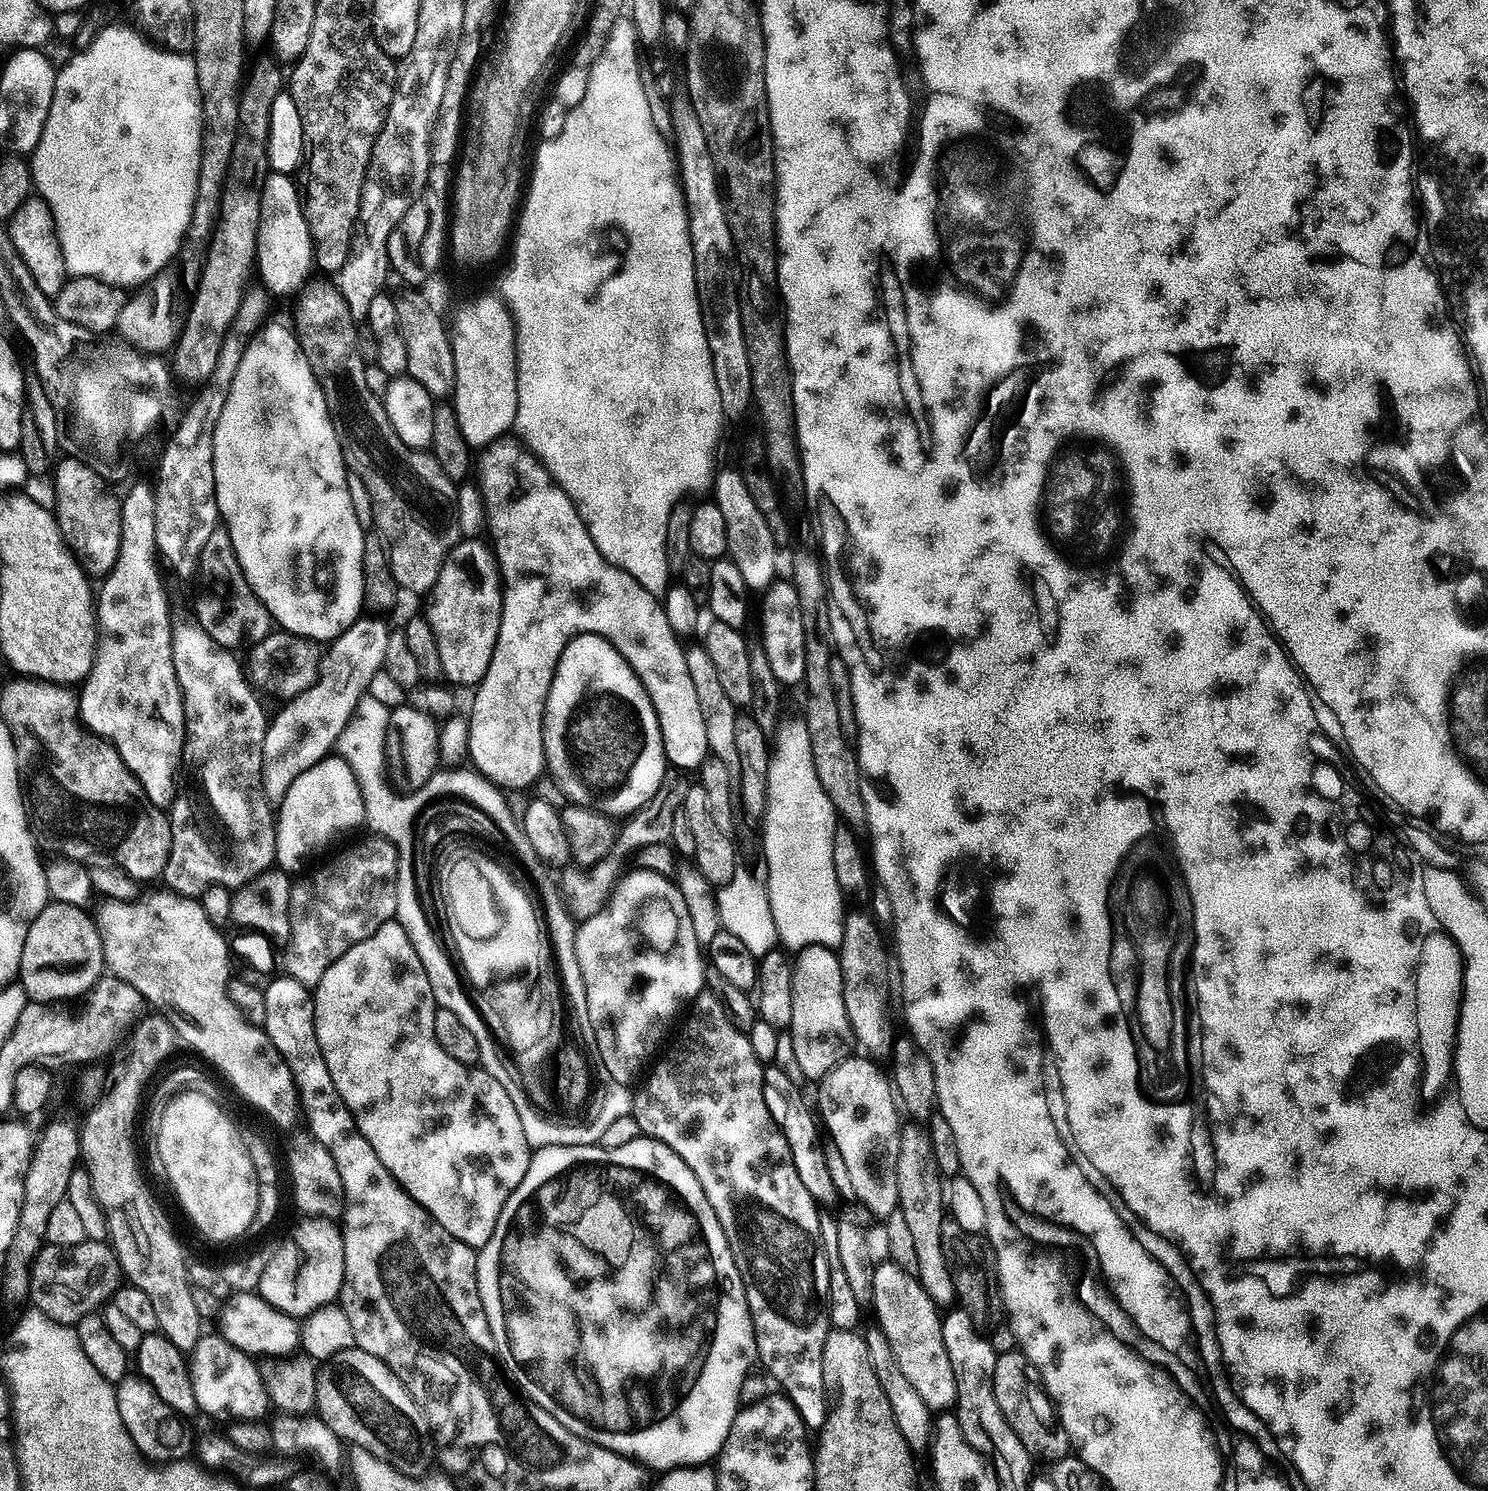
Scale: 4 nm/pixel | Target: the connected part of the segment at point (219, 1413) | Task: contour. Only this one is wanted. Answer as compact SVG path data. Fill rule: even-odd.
M201 1335L190 1353L190 1371L196 1406L201 1413L205 1412L216 1420L224 1420L223 1422L260 1422L270 1412L260 1364L253 1357L238 1350L238 1346L231 1344L224 1336Z

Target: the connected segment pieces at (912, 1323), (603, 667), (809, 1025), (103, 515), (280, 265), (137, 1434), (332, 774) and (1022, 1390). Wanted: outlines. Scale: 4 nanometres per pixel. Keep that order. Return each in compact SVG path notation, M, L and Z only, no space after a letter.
M884 1258L872 1269L872 1298L870 1307L876 1311L875 1323L886 1334L886 1342L890 1342L890 1350L894 1350L894 1358L898 1358L898 1366L906 1379L918 1390L922 1402L926 1402L929 1410L948 1410L956 1403L956 1383L954 1382L954 1366L950 1366L950 1354L946 1354L946 1342L942 1342L941 1309L926 1294L915 1275L894 1261Z
M586 632L573 636L564 647L544 711L544 758L547 771L550 776L552 772L553 778L560 783L559 791L569 801L580 804L599 802L612 814L636 812L663 782L666 761L658 714L650 702L650 694L646 694L626 658L618 654L609 640Z
M806 946L799 949L792 960L792 993L794 994L794 1014L790 1014L790 1022L787 1027L787 1031L792 1038L790 1056L792 1060L796 1059L796 1068L806 1079L812 1080L812 1082L819 1082L823 1076L830 1074L830 1070L834 1070L834 1066L838 1066L847 1056L853 1055L854 1045L856 1044L856 1035L852 1033L850 1018L846 1018L846 1002L842 998L842 966L840 965L839 955L826 946Z
M68 456L60 465L56 468L56 508L54 507L54 515L58 526L60 527L60 533L64 535L64 542L68 545L68 551L72 553L80 562L81 568L88 573L89 577L92 578L103 578L108 575L108 571L112 569L112 566L118 558L118 546L120 545L120 539L122 538L122 518L120 517L120 500L117 497L112 497L112 492L108 489L108 484L95 472L93 465L89 463L87 459L78 458L75 460L74 457Z
M271 171L264 179L259 202L259 228L256 235L256 272L271 295L299 293L311 279L315 247L306 224L299 185L289 173Z
M129 1374L115 1385L118 1414L122 1414L122 1422L130 1434L133 1446L145 1461L156 1466L165 1466L189 1455L190 1444L184 1433L185 1421L139 1375Z
M329 754L308 770L302 770L279 801L275 867L289 874L303 873L309 867L308 860L326 851L343 832L352 832L364 823L362 790L354 770L338 754Z
M1019 1350L999 1353L994 1362L992 1377L994 1398L998 1398L998 1407L1002 1409L1006 1422L1010 1422L1010 1430L1018 1434L1018 1442L1026 1446L1028 1453L1037 1461L1048 1460L1047 1462L1055 1462L1069 1455L1068 1432L1060 1425L1056 1405L1044 1391L1038 1370L1026 1358L1026 1354Z

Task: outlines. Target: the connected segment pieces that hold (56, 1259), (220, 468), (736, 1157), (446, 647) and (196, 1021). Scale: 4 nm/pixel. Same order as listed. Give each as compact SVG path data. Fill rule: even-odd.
M86 1239L74 1247L47 1243L29 1265L29 1301L52 1321L74 1326L82 1317L91 1315L109 1297L112 1286L109 1286L108 1272L111 1268L114 1268L111 1247L103 1241Z
M265 323L264 327L249 339L252 341L244 348L244 354L236 366L236 373L232 376L232 385L229 386L228 392L223 393L224 405L218 414L212 435L216 501L222 526L230 534L230 542L234 542L234 554L242 566L246 582L252 588L252 592L258 594L266 610L270 610L273 621L283 631L303 636L305 640L331 642L362 616L360 607L363 609L366 604L362 578L362 546L366 530L358 522L354 514L354 505L350 502L350 490L346 486L349 470L344 465L344 455L328 413L328 400L324 397L321 381L313 374L295 331L291 327L286 328L282 324L272 323Z
M701 990L696 995L695 1000L690 1005L690 1011L687 1013L687 1016L688 1021L685 1022L684 1029L680 1032L680 1037L676 1041L674 1041L675 1039L671 1041L671 1044L673 1044L672 1049L668 1052L668 1057L665 1060L657 1059L651 1065L647 1075L643 1077L642 1083L635 1089L630 1114L637 1120L643 1135L649 1136L651 1140L662 1142L670 1150L674 1150L674 1154L678 1154L678 1158L682 1158L682 1162L686 1162L686 1166L690 1166L690 1170L694 1170L694 1174L698 1178L698 1182L702 1186L702 1190L706 1194L714 1214L718 1214L718 1222L726 1234L726 1242L734 1254L734 1262L740 1271L740 1277L746 1290L746 1302L750 1310L754 1334L756 1335L756 1355L759 1363L761 1365L764 1363L763 1371L777 1385L780 1386L781 1384L784 1387L782 1389L783 1395L796 1408L805 1429L812 1430L813 1428L813 1430L819 1430L823 1428L826 1422L830 1403L824 1391L824 1379L822 1378L822 1346L826 1346L826 1334L830 1331L830 1325L826 1307L828 1299L828 1267L826 1266L824 1250L820 1247L821 1209L819 1207L816 1208L816 1204L818 1204L817 1197L812 1196L810 1190L806 1190L806 1186L802 1186L802 1178L798 1178L798 1170L794 1170L794 1158L790 1158L790 1148L784 1137L784 1131L780 1128L777 1117L770 1107L769 1097L766 1095L764 1086L765 1065L754 1054L754 1046L750 1046L747 1031L734 1026L734 1022L726 1014L722 1002L718 1002L715 994L707 990Z
M464 538L454 545L432 588L432 605L426 611L426 619L438 642L443 679L452 686L479 684L490 666L500 629L500 609L504 607L500 569L495 551L482 541L480 538Z
M163 890L164 892L152 892L141 895L136 900L104 900L102 908L100 910L100 916L98 915L98 927L100 929L100 937L102 938L102 946L104 947L104 962L107 971L119 978L119 980L125 980L130 986L134 986L138 990L138 994L148 1003L153 1004L155 1011L164 1015L168 1021L172 1024L172 1028L175 1029L177 1037L181 1041L184 1040L201 1056L204 1060L209 1060L230 1083L236 1087L236 1092L245 1100L248 1104L253 1104L258 1111L264 1116L269 1116L274 1123L280 1128L292 1128L296 1124L296 1119L299 1121L302 1116L302 1109L300 1106L300 1096L296 1092L296 1087L292 1081L292 1075L290 1070L286 1066L286 1062L278 1054L278 1050L270 1042L270 1038L265 1034L263 1027L257 1026L249 1022L244 1017L242 1010L238 1008L231 1001L231 996L228 993L228 981L230 979L230 973L228 973L228 952L230 956L230 944L224 941L224 932L221 929L214 926L214 922L210 922L210 918L206 918L206 910L202 910L199 899L182 896L179 892L171 890Z

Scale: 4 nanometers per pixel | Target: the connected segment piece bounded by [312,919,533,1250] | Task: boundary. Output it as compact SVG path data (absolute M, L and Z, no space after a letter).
M390 919L370 938L362 938L342 958L335 960L322 974L322 978L314 986L314 1034L318 1034L318 1046L322 1046L322 1058L326 1058L326 1067L330 1070L330 1078L334 1078L334 1086L338 1086L338 1094L342 1094L342 1102L350 1110L356 1128L374 1146L374 1154L390 1170L392 1177L414 1198L427 1212L433 1216L454 1238L466 1242L479 1250L490 1242L490 1234L494 1234L494 1226L498 1222L498 1214L502 1214L502 1206L506 1206L506 1198L514 1194L518 1182L526 1178L526 1170L532 1161L533 1149L526 1142L526 1134L522 1134L522 1118L518 1118L518 1110L514 1110L514 1102L510 1102L510 1094L498 1083L485 1068L463 1064L458 1058L450 1058L446 1050L438 1042L434 1034L434 1014L438 1007L434 994L430 990L430 978L426 978L426 970L422 970L422 958L418 958L418 950L414 950L414 942L406 938L406 930Z

